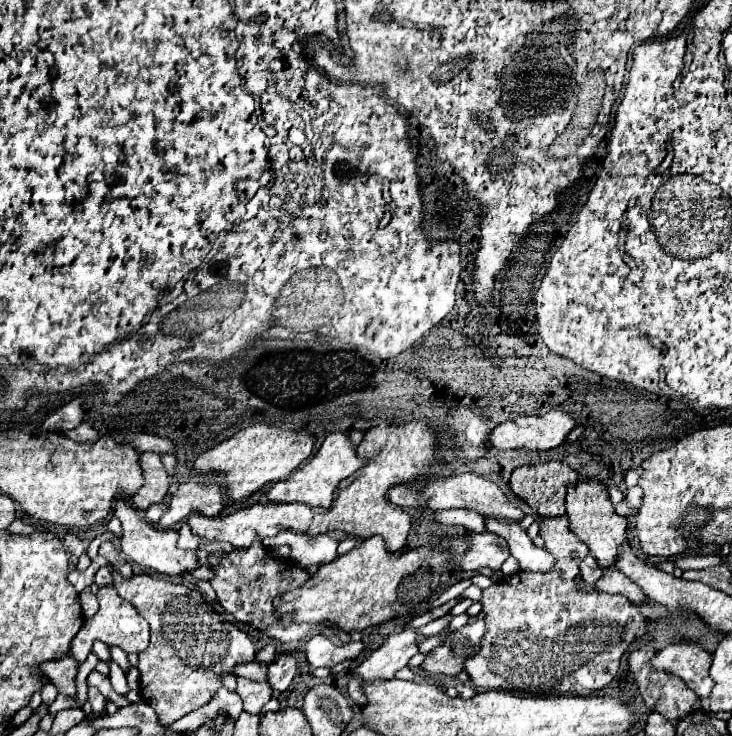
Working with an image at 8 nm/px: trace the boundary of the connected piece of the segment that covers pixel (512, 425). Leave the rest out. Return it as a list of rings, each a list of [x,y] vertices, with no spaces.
[[[548,411],[542,417],[516,417],[496,427],[490,433],[490,443],[500,451],[546,451],[564,443],[574,425],[574,419],[562,411]]]

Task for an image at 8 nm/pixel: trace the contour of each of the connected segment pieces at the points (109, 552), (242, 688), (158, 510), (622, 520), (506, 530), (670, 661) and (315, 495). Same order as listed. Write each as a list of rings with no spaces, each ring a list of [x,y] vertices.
[[[104,541],[102,545],[100,545],[100,551],[98,551],[122,577],[132,577],[132,567],[130,567],[130,563],[112,547],[112,543],[110,541]]]
[[[238,679],[238,687],[236,693],[242,697],[244,701],[244,711],[252,713],[252,715],[260,715],[262,707],[270,701],[270,693],[272,689],[268,689],[268,683],[256,683],[256,681],[248,681],[248,679]]]
[[[154,504],[151,505],[145,511],[145,519],[150,523],[157,523],[160,517],[168,511],[168,506],[166,504]]]
[[[582,481],[576,487],[568,487],[566,495],[566,513],[570,521],[570,529],[588,545],[590,553],[596,557],[600,569],[608,569],[616,563],[622,545],[626,543],[626,527],[628,521],[626,517],[616,515],[612,501],[608,499],[606,487],[596,483],[596,481]]]
[[[484,517],[484,525],[488,533],[502,537],[508,545],[512,557],[518,559],[520,569],[528,571],[548,571],[552,569],[552,555],[546,549],[536,547],[526,531],[516,521],[502,521],[496,517]]]
[[[668,645],[654,655],[652,669],[668,671],[670,675],[680,677],[686,683],[686,687],[690,687],[700,699],[708,697],[714,685],[714,681],[708,675],[710,655],[704,649],[700,649],[700,645]]]
[[[332,433],[324,439],[322,447],[308,463],[292,471],[292,475],[286,481],[274,483],[266,493],[266,499],[274,503],[308,503],[312,507],[328,507],[332,503],[332,493],[336,485],[342,479],[350,477],[354,471],[358,471],[362,465],[364,461],[356,455],[356,447],[352,445],[352,441],[342,433]]]

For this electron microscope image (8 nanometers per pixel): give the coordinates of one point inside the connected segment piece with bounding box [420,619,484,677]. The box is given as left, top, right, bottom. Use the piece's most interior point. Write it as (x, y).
(448, 659)

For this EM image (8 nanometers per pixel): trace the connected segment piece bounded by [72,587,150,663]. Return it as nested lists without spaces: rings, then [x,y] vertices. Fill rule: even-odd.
[[[100,587],[98,601],[100,601],[98,613],[92,619],[86,619],[84,627],[76,635],[76,641],[72,641],[72,657],[78,659],[80,663],[85,661],[92,650],[94,641],[102,641],[108,647],[120,647],[126,653],[144,651],[148,647],[148,639],[150,639],[150,629],[148,629],[148,623],[144,621],[144,617],[140,617],[140,613],[136,613],[136,609],[132,609],[132,605],[128,605],[128,601],[124,601],[116,593],[114,587]]]

